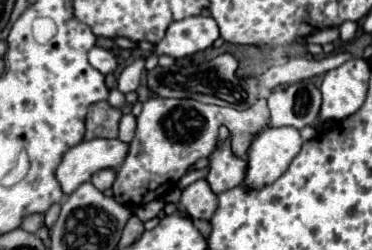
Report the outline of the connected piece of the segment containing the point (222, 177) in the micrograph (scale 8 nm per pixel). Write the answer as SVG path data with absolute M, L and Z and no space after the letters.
M227 138L209 154L209 174L207 182L215 194L239 186L247 176L247 160L231 150L231 140Z

